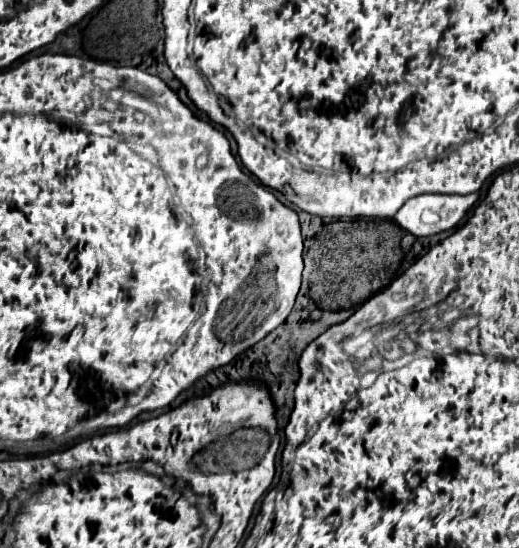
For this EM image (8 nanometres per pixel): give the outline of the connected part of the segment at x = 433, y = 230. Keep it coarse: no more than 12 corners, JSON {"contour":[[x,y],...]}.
{"contour":[[423,194],[395,214],[413,236],[455,228],[477,200]]}

